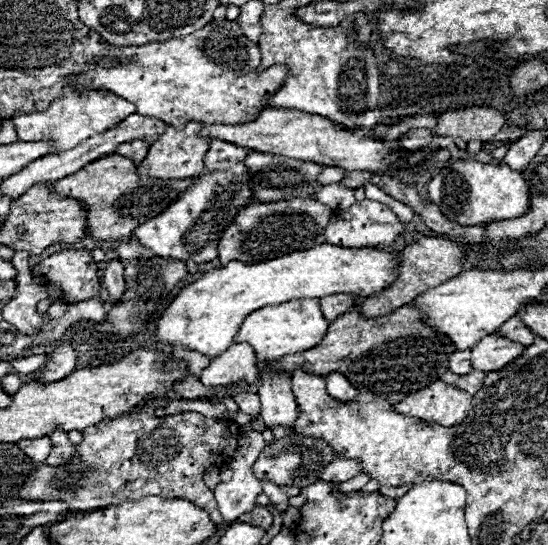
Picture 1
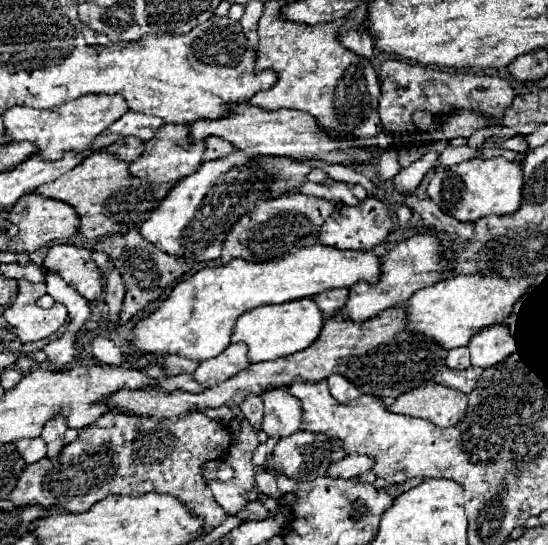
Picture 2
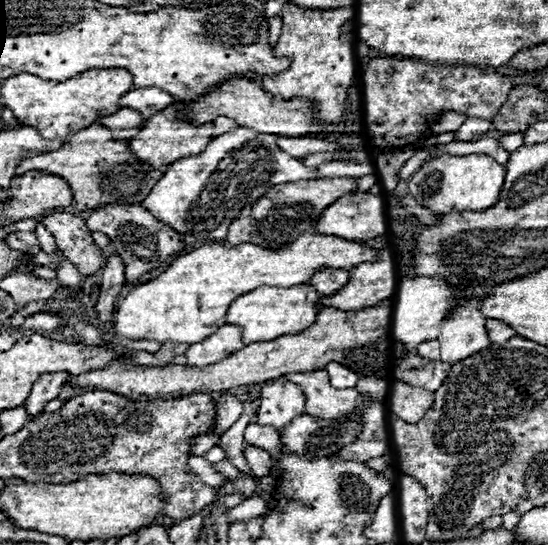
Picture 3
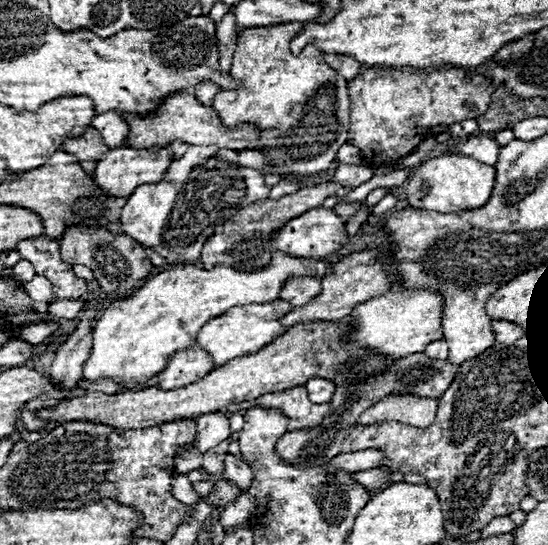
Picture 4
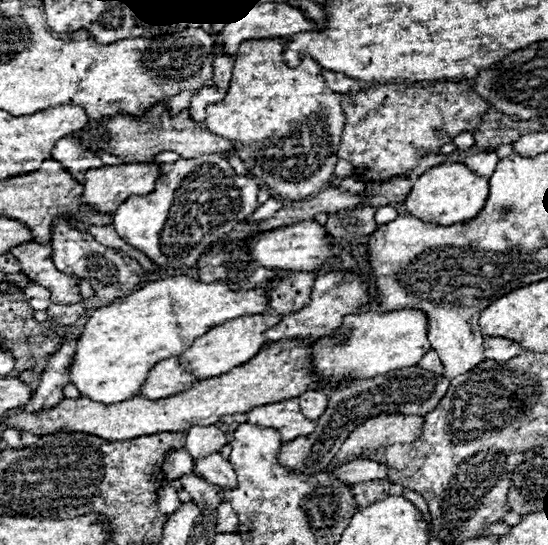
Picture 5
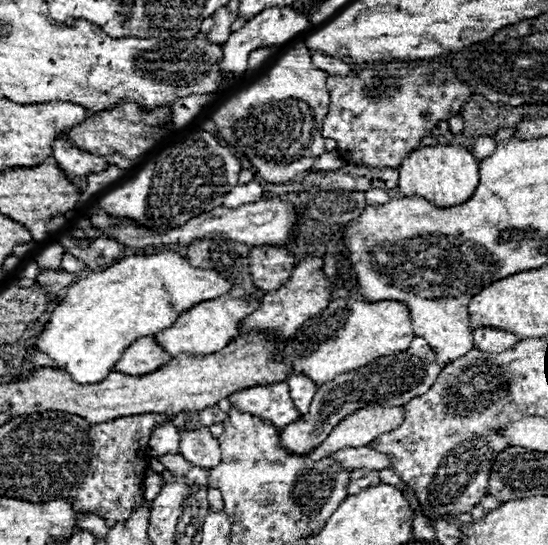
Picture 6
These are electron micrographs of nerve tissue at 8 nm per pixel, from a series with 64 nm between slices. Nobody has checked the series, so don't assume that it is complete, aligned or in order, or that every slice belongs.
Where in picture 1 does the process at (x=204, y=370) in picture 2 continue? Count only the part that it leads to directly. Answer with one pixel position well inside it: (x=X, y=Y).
(x=239, y=363)

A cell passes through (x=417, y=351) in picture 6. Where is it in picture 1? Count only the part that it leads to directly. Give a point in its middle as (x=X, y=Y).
(x=460, y=363)

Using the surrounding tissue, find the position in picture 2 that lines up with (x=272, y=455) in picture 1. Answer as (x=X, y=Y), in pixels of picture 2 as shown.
(x=272, y=455)

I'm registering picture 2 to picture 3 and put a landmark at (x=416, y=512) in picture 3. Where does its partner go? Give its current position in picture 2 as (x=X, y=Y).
(x=456, y=515)

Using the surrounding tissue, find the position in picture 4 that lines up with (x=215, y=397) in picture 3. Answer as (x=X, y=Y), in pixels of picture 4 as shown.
(x=197, y=419)

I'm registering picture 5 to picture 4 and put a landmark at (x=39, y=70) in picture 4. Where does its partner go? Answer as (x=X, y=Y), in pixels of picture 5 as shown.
(x=37, y=79)

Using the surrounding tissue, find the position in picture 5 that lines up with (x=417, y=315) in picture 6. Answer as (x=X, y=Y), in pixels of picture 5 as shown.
(x=427, y=326)

